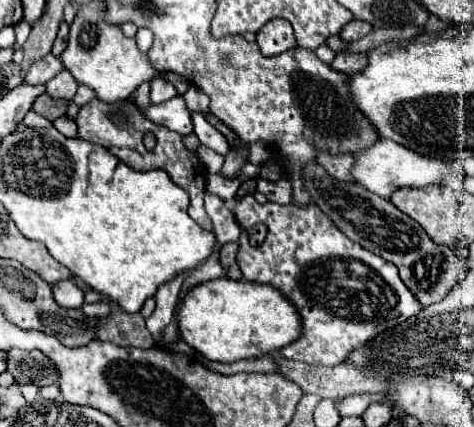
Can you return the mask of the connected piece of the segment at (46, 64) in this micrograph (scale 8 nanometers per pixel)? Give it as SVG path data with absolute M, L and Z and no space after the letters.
M49 54L49 56L43 56L41 60L37 60L37 62L29 68L29 72L27 72L27 76L25 76L25 82L27 82L27 84L47 84L47 82L49 82L53 76L57 76L61 70L63 70L61 60L55 58L53 54Z

